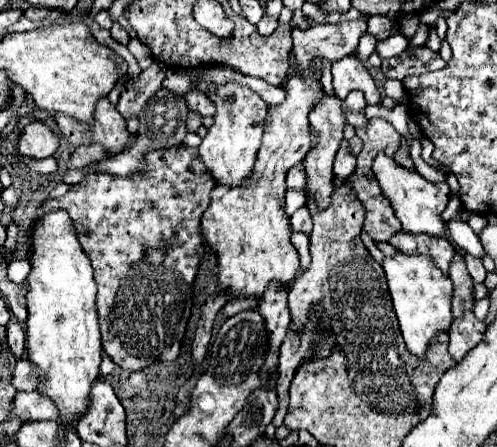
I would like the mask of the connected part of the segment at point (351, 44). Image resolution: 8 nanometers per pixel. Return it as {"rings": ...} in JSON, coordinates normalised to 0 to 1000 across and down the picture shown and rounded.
{"rings":[[[738,40],[682,54],[630,54],[622,67],[590,63],[586,130],[610,157],[642,125],[662,139],[710,121],[726,76],[738,72]]]}

